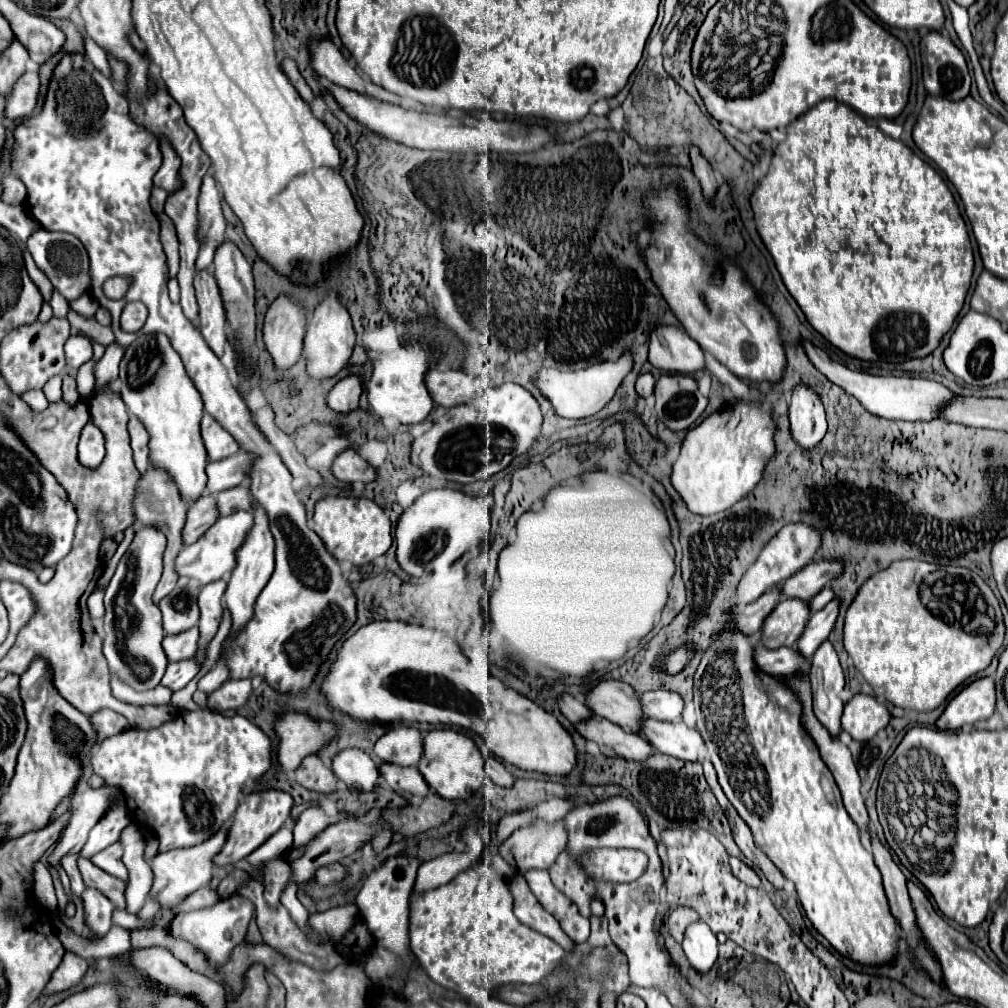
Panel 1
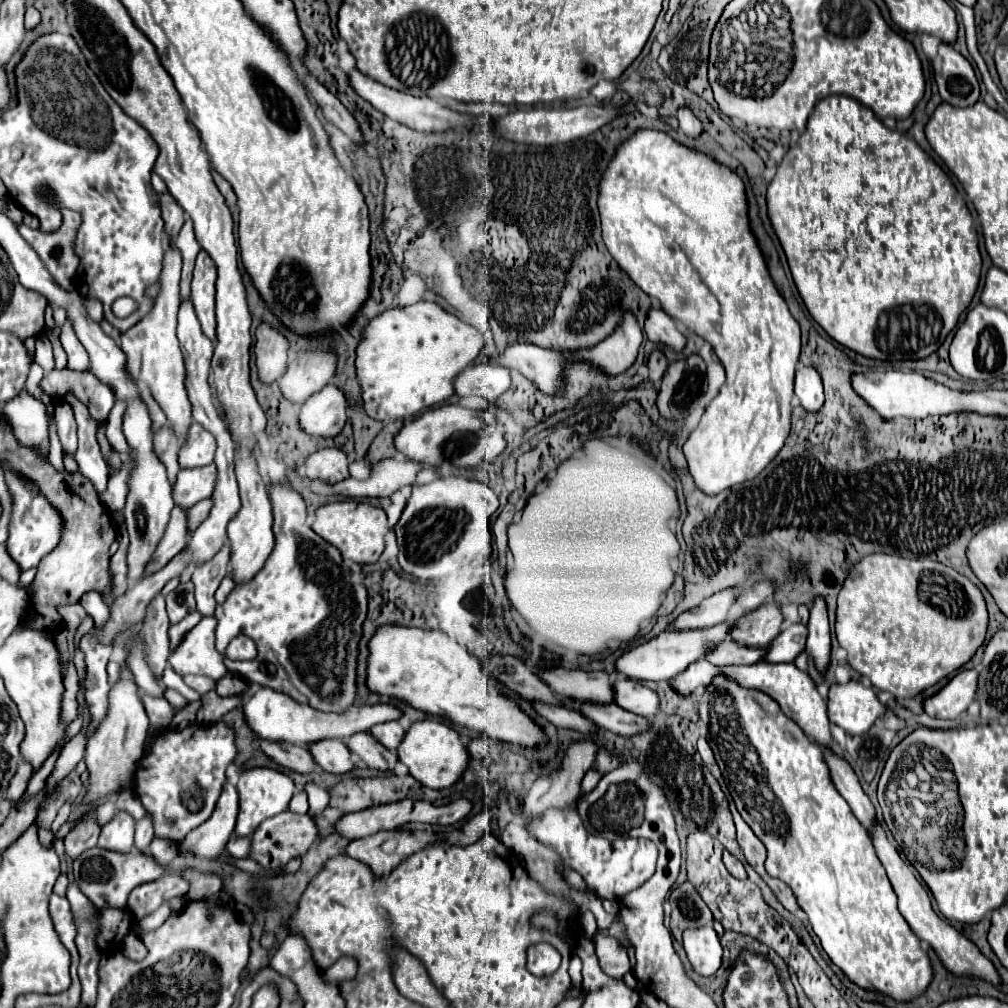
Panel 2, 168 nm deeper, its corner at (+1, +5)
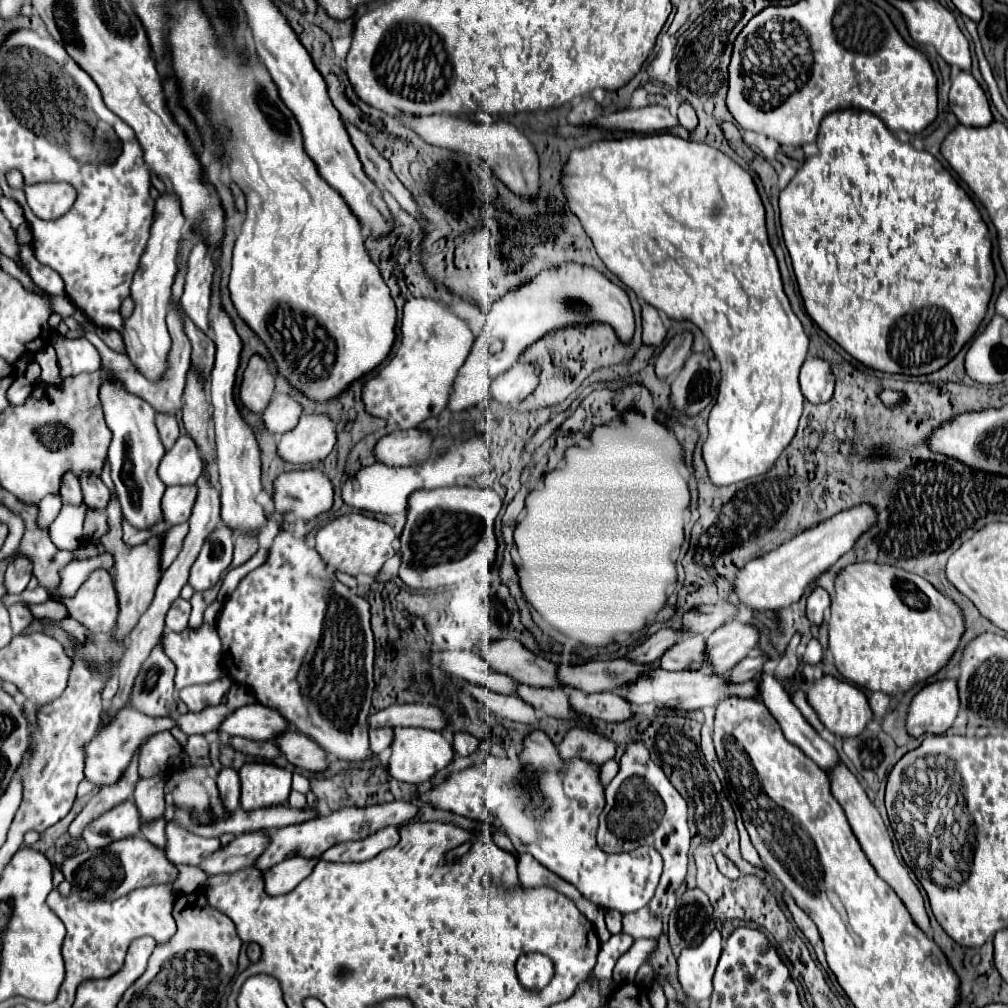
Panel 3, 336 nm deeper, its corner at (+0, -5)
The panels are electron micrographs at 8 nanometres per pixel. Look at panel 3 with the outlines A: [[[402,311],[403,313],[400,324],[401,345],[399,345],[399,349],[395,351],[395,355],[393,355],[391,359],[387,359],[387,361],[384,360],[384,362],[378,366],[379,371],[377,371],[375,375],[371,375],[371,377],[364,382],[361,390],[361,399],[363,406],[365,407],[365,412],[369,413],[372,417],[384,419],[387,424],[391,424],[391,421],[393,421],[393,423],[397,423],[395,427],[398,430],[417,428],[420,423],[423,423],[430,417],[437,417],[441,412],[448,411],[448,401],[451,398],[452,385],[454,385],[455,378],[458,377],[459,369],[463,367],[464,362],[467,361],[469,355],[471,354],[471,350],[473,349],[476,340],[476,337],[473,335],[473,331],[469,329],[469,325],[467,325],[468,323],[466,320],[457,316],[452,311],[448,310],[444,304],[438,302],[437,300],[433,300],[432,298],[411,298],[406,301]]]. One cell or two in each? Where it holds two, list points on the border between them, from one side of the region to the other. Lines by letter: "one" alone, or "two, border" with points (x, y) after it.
A: one

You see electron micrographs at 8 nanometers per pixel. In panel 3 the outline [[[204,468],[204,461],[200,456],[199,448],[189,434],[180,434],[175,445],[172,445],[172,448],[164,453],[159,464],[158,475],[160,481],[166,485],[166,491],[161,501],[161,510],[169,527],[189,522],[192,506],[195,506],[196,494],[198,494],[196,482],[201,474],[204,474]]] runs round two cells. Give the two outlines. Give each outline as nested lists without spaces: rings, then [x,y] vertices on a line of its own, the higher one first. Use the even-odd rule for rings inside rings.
[[[180,434],[175,445],[164,453],[158,475],[166,486],[193,485],[204,474],[204,468],[195,441],[189,434]]]
[[[196,484],[166,486],[161,510],[169,527],[189,522],[192,506],[195,506],[196,494],[198,494]]]

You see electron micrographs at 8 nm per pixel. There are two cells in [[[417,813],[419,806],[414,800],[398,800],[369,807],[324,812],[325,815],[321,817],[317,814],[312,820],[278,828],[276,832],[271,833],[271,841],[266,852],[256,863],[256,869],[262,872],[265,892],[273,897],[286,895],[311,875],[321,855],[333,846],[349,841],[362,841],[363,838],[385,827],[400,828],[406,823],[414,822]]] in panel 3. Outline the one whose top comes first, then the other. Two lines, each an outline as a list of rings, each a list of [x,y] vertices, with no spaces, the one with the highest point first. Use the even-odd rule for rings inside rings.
[[[398,800],[369,807],[343,808],[333,812],[324,812],[325,815],[321,815],[321,817],[317,814],[312,820],[278,828],[276,832],[271,833],[271,841],[266,852],[256,863],[256,869],[261,872],[266,871],[293,856],[306,859],[321,858],[323,853],[335,845],[349,841],[362,841],[363,838],[369,837],[380,829],[385,829],[385,827],[400,828],[406,823],[414,822],[417,813],[419,813],[419,806],[415,804],[414,800]]]
[[[293,856],[262,872],[265,892],[273,897],[286,895],[311,875],[320,858]]]

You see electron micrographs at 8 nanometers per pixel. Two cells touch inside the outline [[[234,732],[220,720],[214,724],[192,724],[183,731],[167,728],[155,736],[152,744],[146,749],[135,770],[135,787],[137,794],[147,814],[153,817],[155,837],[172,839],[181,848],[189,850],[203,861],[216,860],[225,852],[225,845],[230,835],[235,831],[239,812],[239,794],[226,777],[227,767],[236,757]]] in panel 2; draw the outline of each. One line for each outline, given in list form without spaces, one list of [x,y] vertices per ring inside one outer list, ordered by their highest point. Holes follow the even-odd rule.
[[[220,720],[214,724],[192,724],[183,731],[167,728],[155,736],[152,744],[146,749],[135,770],[135,787],[137,794],[147,814],[153,817],[155,837],[172,839],[181,844],[186,836],[204,823],[212,815],[216,802],[221,795],[224,782],[227,781],[226,769],[236,757],[234,732]]]
[[[225,781],[215,809],[199,827],[190,831],[181,841],[181,848],[189,850],[203,861],[216,860],[225,852],[225,845],[230,835],[235,831],[239,812],[239,794],[237,787],[230,781]]]

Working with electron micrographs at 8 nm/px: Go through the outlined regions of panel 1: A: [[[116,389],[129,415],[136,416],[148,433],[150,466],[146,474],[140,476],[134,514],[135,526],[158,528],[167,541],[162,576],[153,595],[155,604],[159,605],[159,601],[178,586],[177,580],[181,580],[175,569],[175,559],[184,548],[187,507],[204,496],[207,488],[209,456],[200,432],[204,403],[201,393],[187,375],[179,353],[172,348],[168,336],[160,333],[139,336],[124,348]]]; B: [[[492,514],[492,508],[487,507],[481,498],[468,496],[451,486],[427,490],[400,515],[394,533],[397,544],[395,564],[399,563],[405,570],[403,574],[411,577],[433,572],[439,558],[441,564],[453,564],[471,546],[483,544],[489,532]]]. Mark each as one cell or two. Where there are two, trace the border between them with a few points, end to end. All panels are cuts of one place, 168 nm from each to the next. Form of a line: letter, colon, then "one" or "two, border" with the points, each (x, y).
A: two, border (150, 466), (160, 469), (167, 476), (175, 486), (179, 497), (187, 506)
B: one

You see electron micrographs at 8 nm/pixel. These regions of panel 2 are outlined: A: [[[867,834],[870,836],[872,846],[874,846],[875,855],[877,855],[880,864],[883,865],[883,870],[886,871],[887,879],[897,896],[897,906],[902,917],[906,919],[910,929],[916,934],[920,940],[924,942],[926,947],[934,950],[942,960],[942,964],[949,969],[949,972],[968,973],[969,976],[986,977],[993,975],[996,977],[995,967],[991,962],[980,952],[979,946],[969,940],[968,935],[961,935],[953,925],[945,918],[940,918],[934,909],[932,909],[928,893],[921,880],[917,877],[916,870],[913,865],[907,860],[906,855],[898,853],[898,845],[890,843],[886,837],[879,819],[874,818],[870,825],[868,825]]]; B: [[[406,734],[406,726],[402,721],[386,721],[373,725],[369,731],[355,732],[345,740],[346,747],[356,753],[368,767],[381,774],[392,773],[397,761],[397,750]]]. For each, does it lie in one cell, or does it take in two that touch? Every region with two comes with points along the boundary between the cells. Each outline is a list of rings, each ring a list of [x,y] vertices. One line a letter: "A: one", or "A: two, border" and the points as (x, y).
A: one
B: two, border (368, 732), (379, 742), (390, 751)

